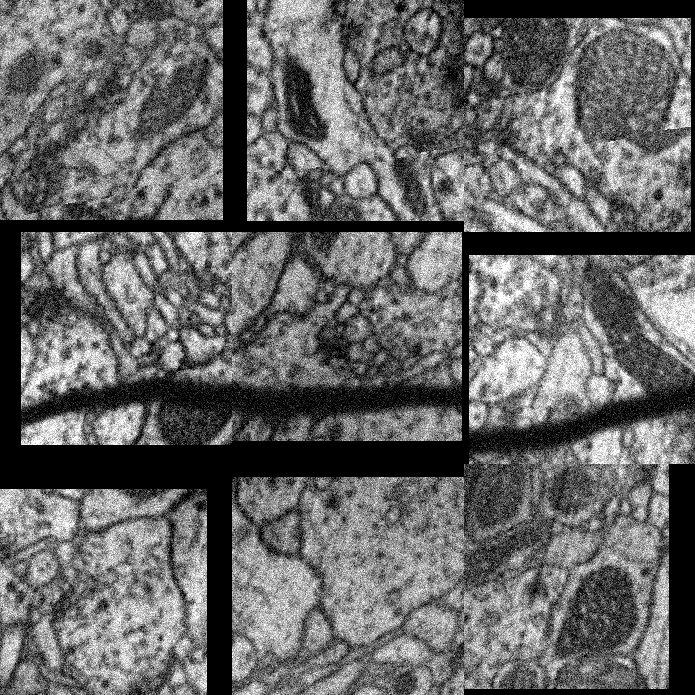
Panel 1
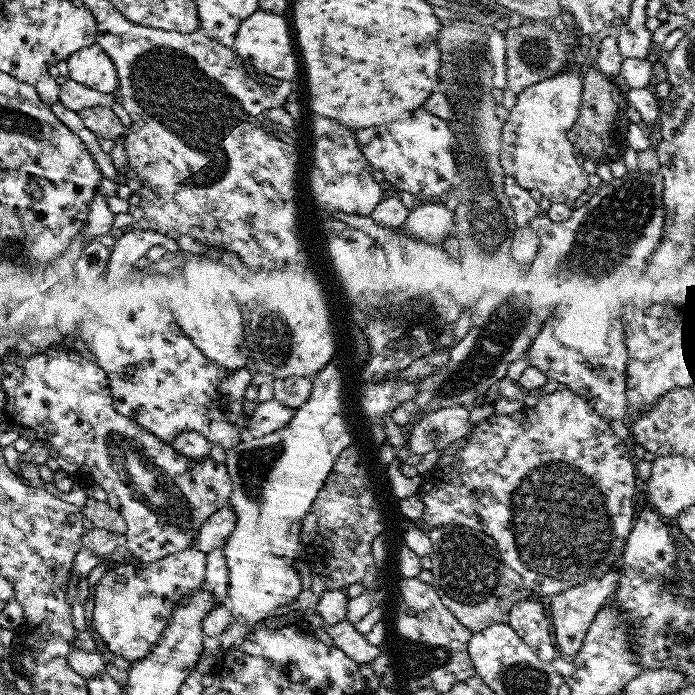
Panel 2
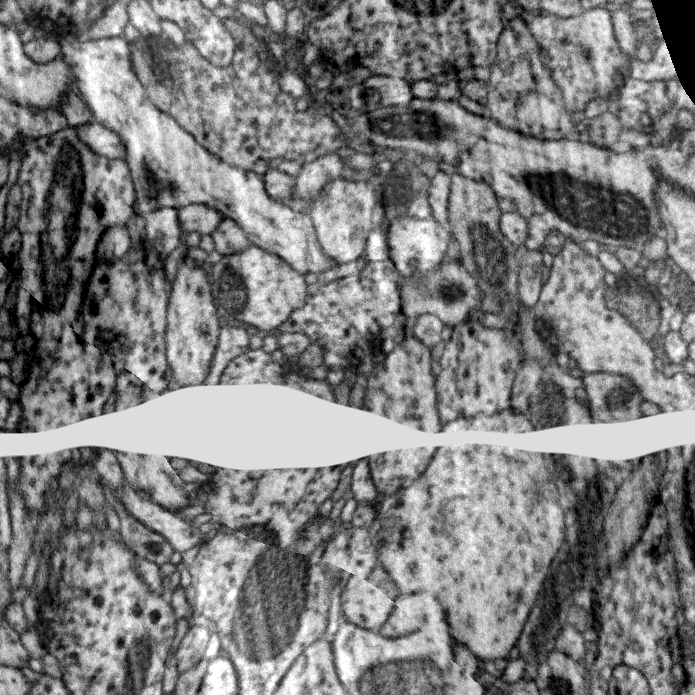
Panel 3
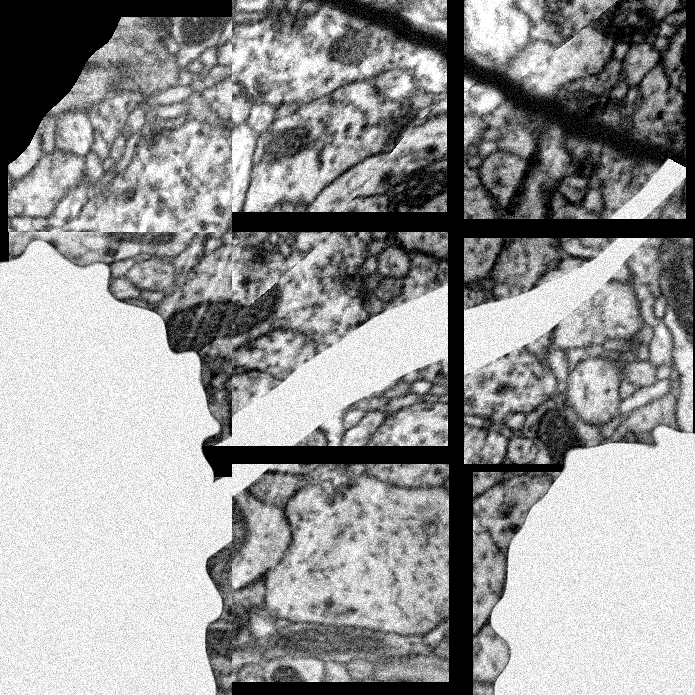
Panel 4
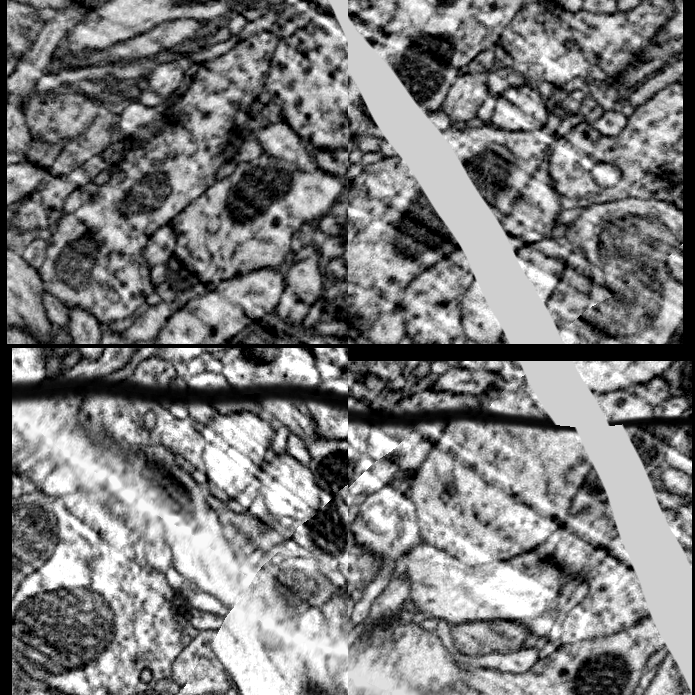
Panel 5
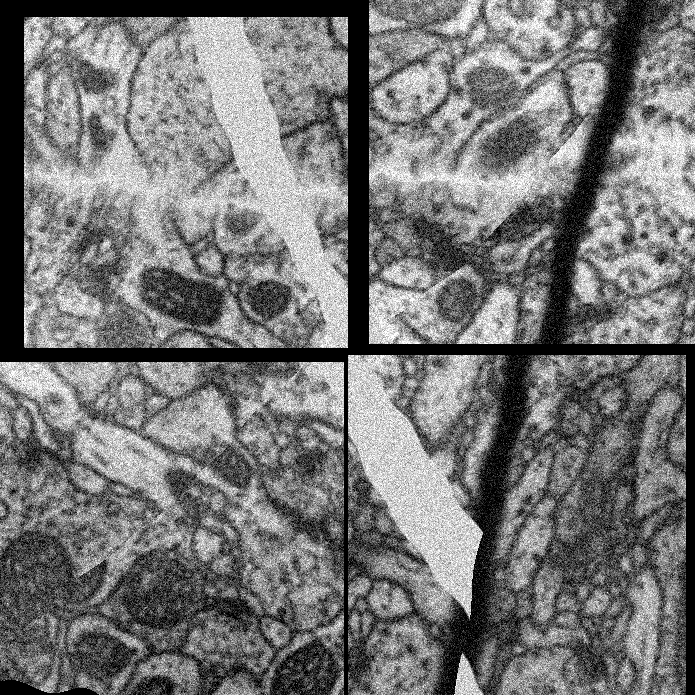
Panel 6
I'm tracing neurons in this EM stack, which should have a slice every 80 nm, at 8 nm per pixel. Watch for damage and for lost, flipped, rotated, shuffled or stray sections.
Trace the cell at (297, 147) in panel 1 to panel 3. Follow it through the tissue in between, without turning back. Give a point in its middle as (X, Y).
(203, 218)

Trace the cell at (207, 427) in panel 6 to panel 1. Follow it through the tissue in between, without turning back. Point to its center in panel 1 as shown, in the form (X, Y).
(446, 251)

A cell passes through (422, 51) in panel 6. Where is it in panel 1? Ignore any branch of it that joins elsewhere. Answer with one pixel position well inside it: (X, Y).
(286, 535)

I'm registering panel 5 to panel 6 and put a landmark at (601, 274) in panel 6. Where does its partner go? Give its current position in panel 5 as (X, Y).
(278, 120)

